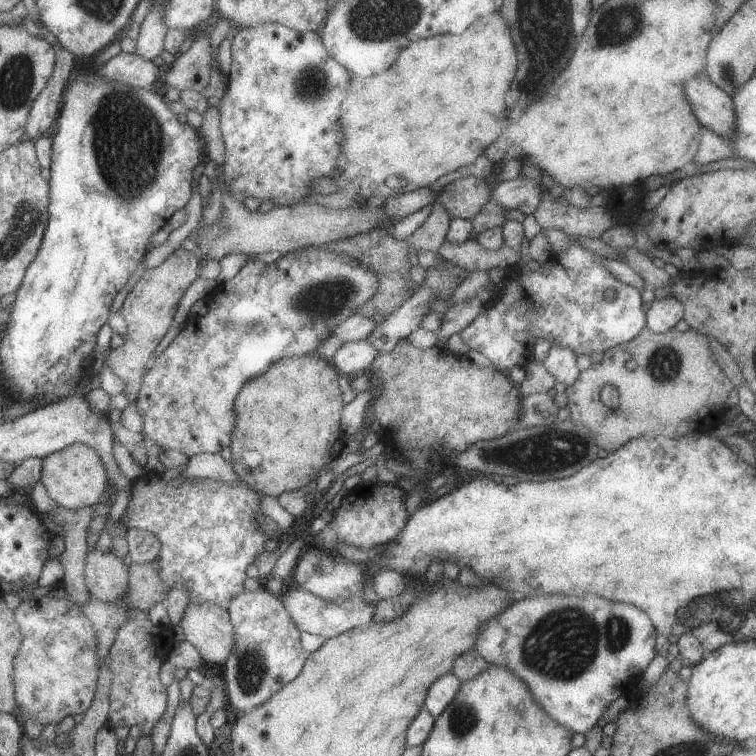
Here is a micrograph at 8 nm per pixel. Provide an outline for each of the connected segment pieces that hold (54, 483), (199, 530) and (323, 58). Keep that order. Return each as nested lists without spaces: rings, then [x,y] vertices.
[[[87,443],[69,446],[60,452],[51,454],[45,460],[42,481],[51,498],[60,507],[82,510],[90,506],[96,506],[107,494],[107,490],[112,483],[105,459],[102,458],[96,448],[92,448]]]
[[[160,475],[152,476],[150,480],[140,478],[135,482],[124,522],[130,529],[150,530],[162,538],[163,549],[158,558],[158,566],[168,588],[172,590],[174,586],[182,584],[190,590],[190,599],[194,604],[216,602],[229,610],[234,598],[247,592],[248,568],[257,562],[260,554],[266,552],[266,542],[271,538],[266,536],[258,522],[258,518],[266,513],[262,506],[262,493],[254,490],[246,481],[232,486],[213,478],[188,479],[180,488],[168,484]]]
[[[268,23],[259,27],[250,27],[241,29],[232,43],[232,69],[230,74],[230,82],[228,83],[228,92],[223,98],[222,111],[222,128],[227,144],[227,158],[224,164],[223,172],[226,174],[228,186],[232,190],[232,194],[244,202],[247,198],[253,197],[260,200],[274,200],[278,207],[291,207],[297,204],[307,203],[308,196],[314,192],[311,183],[319,178],[326,176],[331,177],[338,166],[340,166],[340,158],[342,158],[342,140],[344,140],[344,132],[342,132],[342,124],[340,124],[340,116],[342,116],[342,107],[346,98],[350,96],[350,70],[346,68],[334,55],[330,54],[329,47],[326,46],[324,38],[317,32],[302,32],[288,25],[278,23]]]

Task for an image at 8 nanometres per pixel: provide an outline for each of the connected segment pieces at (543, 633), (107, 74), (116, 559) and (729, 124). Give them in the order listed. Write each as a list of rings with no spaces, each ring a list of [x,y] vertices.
[[[550,594],[516,602],[500,614],[498,624],[492,618],[478,630],[474,650],[489,664],[504,666],[516,674],[554,722],[568,728],[572,734],[586,734],[598,724],[616,698],[628,696],[642,679],[650,661],[657,655],[658,634],[651,618],[632,604],[610,602],[596,594],[586,594],[584,598]]]
[[[121,52],[105,65],[98,67],[98,76],[116,82],[126,82],[134,88],[152,88],[154,82],[162,78],[163,72],[161,66],[154,64],[152,60],[146,60],[137,52]]]
[[[95,546],[88,557],[87,576],[92,594],[102,602],[119,602],[130,592],[130,567],[112,550],[100,551]]]
[[[700,74],[686,82],[688,104],[702,126],[729,141],[736,128],[736,106],[729,94],[720,90],[708,75]]]

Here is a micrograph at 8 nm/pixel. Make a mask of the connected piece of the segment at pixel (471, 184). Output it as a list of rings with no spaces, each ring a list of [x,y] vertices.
[[[466,176],[447,184],[436,200],[444,204],[452,219],[474,220],[491,198],[492,190],[483,179]]]

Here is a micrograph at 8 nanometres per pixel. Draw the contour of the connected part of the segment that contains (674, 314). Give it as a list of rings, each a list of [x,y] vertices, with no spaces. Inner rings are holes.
[[[675,295],[654,296],[651,308],[646,312],[647,327],[655,333],[668,332],[684,318],[684,306]]]

